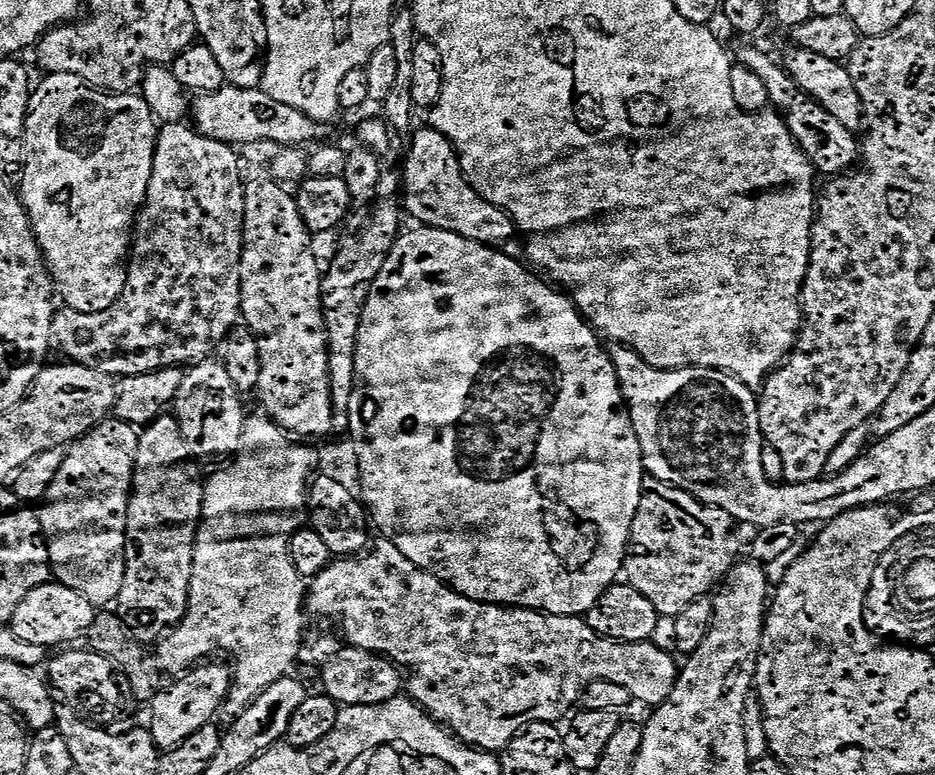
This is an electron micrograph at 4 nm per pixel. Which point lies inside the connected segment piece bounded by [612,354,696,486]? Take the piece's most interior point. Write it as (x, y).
(642, 410)

